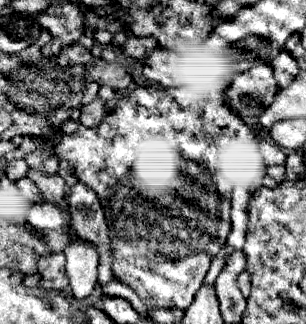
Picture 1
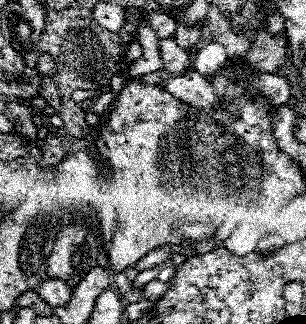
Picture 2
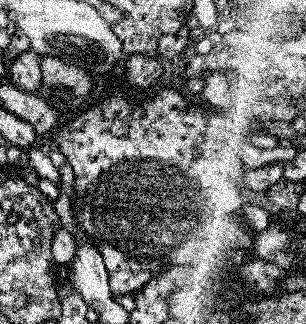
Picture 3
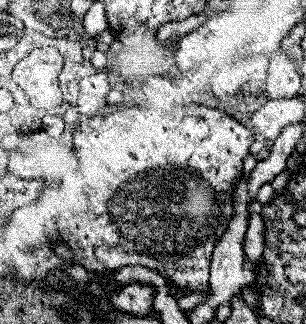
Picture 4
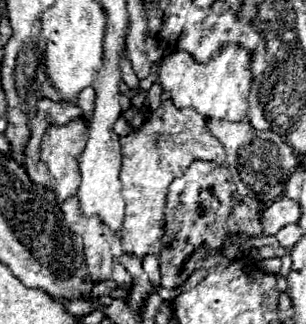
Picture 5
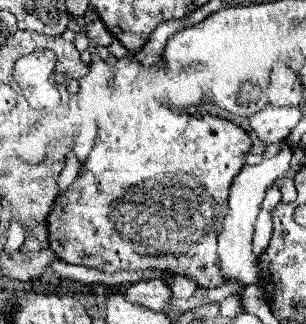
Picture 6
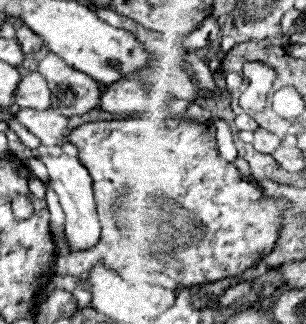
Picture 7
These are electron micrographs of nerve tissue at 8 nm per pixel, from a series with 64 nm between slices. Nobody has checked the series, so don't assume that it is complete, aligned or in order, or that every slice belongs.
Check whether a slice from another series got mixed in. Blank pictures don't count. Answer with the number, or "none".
5

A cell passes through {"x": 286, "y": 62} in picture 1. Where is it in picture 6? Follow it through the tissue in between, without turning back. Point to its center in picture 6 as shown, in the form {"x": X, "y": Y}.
{"x": 285, "y": 90}

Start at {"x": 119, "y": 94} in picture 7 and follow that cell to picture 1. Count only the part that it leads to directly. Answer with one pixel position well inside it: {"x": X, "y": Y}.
{"x": 167, "y": 67}

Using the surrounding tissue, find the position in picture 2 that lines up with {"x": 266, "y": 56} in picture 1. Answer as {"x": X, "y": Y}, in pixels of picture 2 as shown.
{"x": 38, "y": 273}

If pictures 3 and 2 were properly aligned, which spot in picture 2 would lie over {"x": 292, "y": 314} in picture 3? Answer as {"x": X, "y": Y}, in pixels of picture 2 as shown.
{"x": 304, "y": 12}

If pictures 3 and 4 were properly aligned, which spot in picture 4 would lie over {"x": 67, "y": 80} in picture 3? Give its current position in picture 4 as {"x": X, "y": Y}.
{"x": 245, "y": 80}

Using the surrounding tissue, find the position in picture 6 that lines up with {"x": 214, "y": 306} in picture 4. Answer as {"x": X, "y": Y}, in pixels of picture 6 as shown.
{"x": 217, "y": 307}

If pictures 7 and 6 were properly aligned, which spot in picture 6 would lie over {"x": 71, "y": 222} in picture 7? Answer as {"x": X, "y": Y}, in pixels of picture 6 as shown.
{"x": 248, "y": 228}

